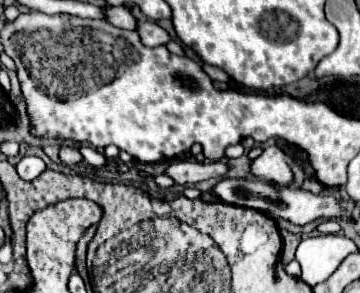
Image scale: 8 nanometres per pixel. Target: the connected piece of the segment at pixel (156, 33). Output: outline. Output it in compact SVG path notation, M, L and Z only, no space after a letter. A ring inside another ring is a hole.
M140 22L138 34L146 46L164 46L170 42L170 34L156 22Z

